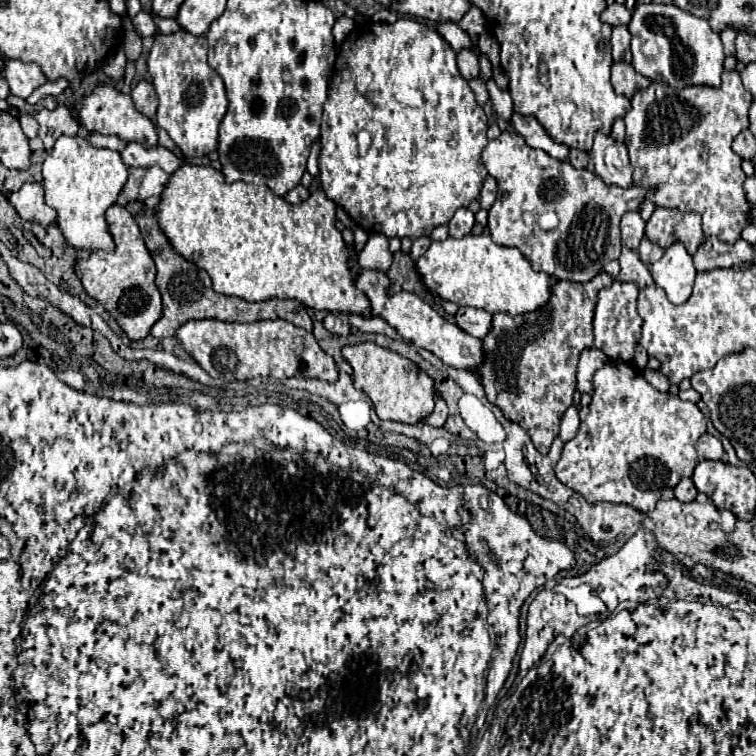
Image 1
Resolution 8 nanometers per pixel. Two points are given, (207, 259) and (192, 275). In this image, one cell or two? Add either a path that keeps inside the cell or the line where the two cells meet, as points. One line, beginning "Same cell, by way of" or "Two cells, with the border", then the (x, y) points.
Two cells, with the border (161, 229), (179, 255), (182, 255), (189, 261), (193, 261), (201, 269), (207, 271), (212, 279), (213, 289), (217, 293), (245, 299)

